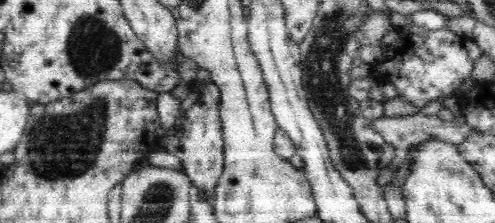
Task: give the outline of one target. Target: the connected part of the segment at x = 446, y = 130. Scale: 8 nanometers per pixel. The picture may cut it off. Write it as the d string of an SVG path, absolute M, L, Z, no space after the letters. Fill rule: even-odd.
M420 113L402 117L383 116L371 122L373 130L382 135L386 143L398 148L398 152L404 152L416 144L434 138L458 146L466 136L479 132L458 120L443 122L436 115Z

